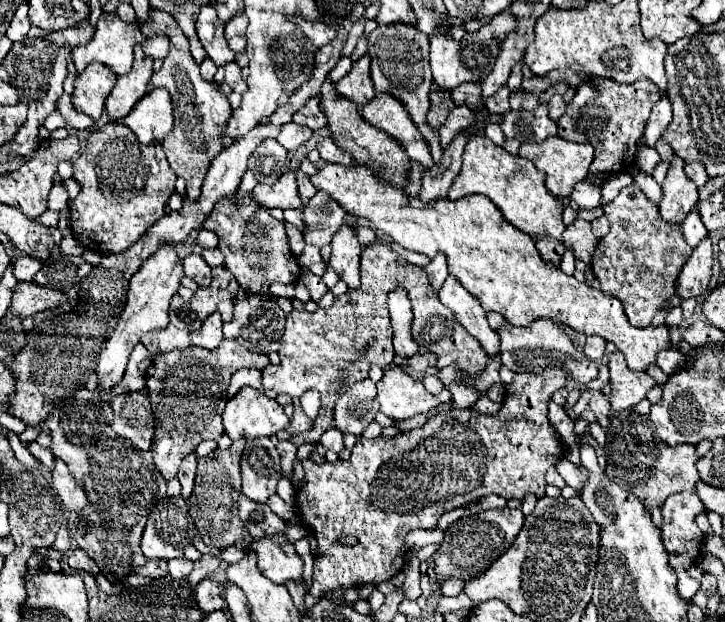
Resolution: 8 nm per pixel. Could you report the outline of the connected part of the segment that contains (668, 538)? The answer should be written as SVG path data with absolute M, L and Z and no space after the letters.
M671 494L663 504L661 538L669 552L673 568L689 568L697 564L701 554L703 534L695 524L695 516L705 512L697 494Z

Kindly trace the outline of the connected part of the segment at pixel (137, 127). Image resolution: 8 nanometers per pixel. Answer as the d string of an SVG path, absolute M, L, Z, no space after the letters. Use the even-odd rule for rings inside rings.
M157 88L151 94L145 94L137 102L137 106L133 106L133 110L117 122L131 128L143 144L149 144L153 140L161 142L173 128L173 108L169 92L165 92L165 88Z

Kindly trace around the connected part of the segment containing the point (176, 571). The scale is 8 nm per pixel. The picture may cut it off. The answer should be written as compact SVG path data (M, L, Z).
M185 557L173 558L168 561L168 571L173 578L187 578L194 568L194 563Z

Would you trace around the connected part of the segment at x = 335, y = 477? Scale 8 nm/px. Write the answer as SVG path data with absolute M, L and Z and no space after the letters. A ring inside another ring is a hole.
M547 368L543 374L515 374L513 384L505 390L503 408L495 416L479 414L471 408L453 410L453 414L429 418L421 428L399 432L395 438L359 438L351 460L337 460L333 464L315 464L311 458L303 460L305 480L295 496L295 504L323 554L315 558L311 596L321 598L327 590L339 586L377 586L391 580L403 570L407 532L417 528L433 530L449 510L467 506L487 494L499 494L507 500L521 500L527 494L545 496L545 472L565 454L563 440L547 420L547 404L551 394L565 386L565 376L561 368ZM343 534L357 536L359 542L355 546L341 546L339 538Z

